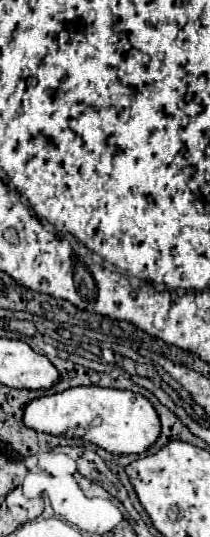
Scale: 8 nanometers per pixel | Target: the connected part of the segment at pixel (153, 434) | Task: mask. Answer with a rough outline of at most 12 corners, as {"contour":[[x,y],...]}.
{"contour":[[71,387],[33,399],[23,423],[119,455],[161,433],[143,395]]}

